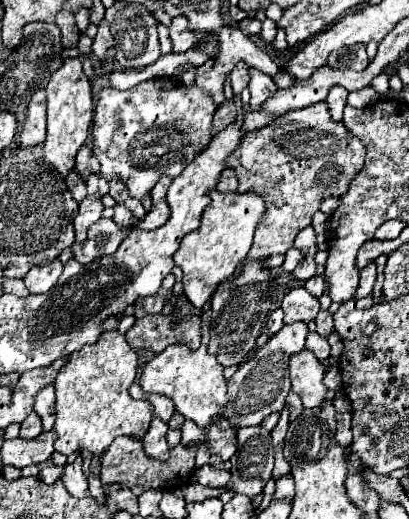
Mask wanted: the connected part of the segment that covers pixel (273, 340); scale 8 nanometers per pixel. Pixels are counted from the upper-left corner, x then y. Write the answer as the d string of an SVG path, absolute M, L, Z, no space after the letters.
M302 321L284 325L276 335L268 339L266 345L258 349L258 353L242 363L238 371L228 381L228 405L222 407L222 417L228 419L236 429L248 427L252 423L262 423L270 413L284 409L284 399L290 391L288 379L288 357L304 349L304 339L308 335L308 327Z

